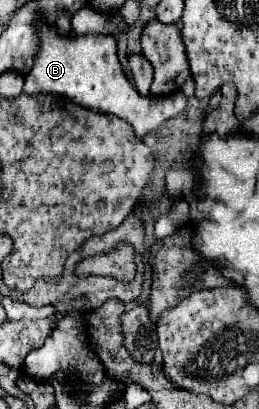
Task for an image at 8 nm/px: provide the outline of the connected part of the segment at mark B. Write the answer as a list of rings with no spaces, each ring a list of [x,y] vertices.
[[[56,25],[50,29],[42,29],[42,49],[38,49],[38,57],[34,57],[34,67],[24,79],[26,93],[58,93],[66,95],[74,103],[94,109],[98,113],[114,113],[128,121],[134,127],[134,133],[142,139],[148,131],[160,127],[166,119],[176,117],[186,109],[186,97],[178,93],[170,93],[164,97],[142,97],[134,85],[126,79],[124,69],[118,61],[116,39],[114,35],[74,35],[60,33]]]

